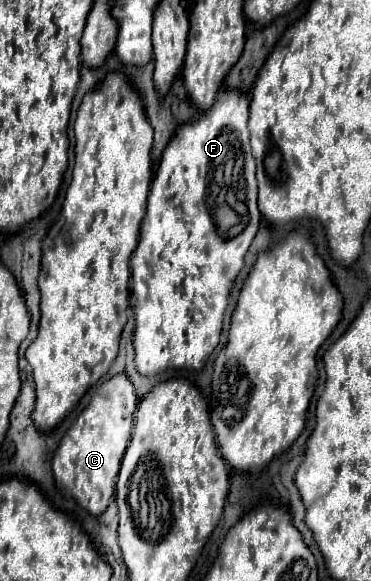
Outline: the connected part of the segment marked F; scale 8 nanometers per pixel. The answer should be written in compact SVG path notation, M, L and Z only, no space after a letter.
M222 88L216 94L216 100L212 104L210 110L202 112L194 122L190 124L182 124L176 128L172 140L168 142L168 146L162 152L154 182L150 186L150 196L148 196L148 208L146 208L146 216L142 220L140 226L140 242L136 246L136 250L130 256L130 288L132 288L132 302L134 302L134 312L136 312L136 326L134 326L134 350L136 350L136 370L144 376L154 376L158 372L164 372L168 368L190 368L190 370L200 370L208 356L212 354L212 350L218 346L218 336L222 330L222 320L224 320L224 312L228 306L228 294L230 288L244 264L244 254L250 246L250 242L254 240L258 226L260 226L260 210L256 206L256 164L254 164L254 156L250 152L250 138L248 138L248 106L250 100L240 92L240 90L230 90L230 88Z

